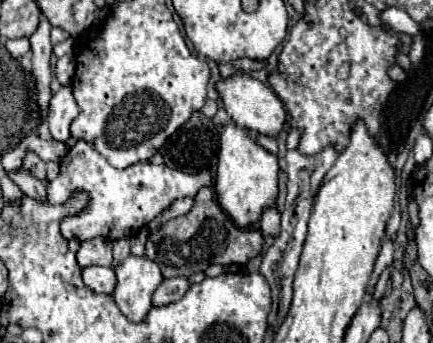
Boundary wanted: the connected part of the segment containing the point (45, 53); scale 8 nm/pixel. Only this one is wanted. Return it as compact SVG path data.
M42 16L38 30L30 36L30 44L32 44L32 76L36 80L36 100L38 100L40 118L46 118L48 102L52 98L52 90L50 90L50 82L52 82L50 28L52 28L50 22Z

